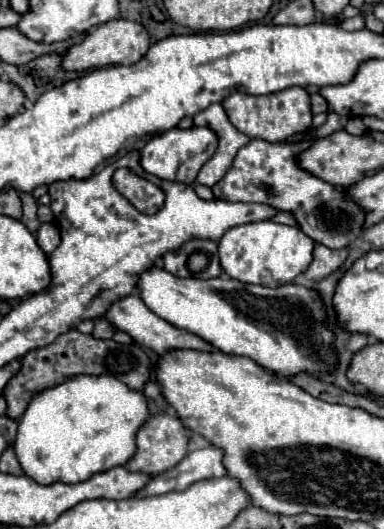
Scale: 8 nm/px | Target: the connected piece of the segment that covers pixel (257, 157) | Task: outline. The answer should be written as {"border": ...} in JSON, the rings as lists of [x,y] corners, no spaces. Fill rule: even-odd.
{"border":[[[315,137],[287,143],[251,139],[245,147],[237,151],[233,167],[213,187],[213,195],[225,201],[263,203],[277,211],[291,213],[297,219],[301,231],[315,243],[329,249],[349,247],[365,233],[365,209],[357,201],[347,197],[347,189],[335,187],[299,167],[299,155],[313,143]]]}

